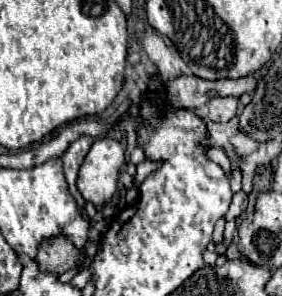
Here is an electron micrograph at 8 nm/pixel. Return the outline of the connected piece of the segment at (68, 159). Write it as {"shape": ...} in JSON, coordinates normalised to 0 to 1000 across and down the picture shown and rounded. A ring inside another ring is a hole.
{"shape":[[[287,459],[287,466],[266,473],[266,480],[238,500],[238,514],[216,527],[216,541],[223,541],[223,574],[230,574],[230,601],[238,601],[238,615],[245,615],[252,655],[259,655],[266,676],[273,676],[280,709],[294,709],[301,676],[294,676],[294,662],[280,655],[280,642],[273,642],[273,628],[266,628],[266,608],[273,608],[280,561],[294,554],[294,541],[301,541],[301,527],[309,527],[309,514],[316,514],[316,500],[323,500],[330,480],[337,480],[337,473],[330,473],[323,459]]]}

